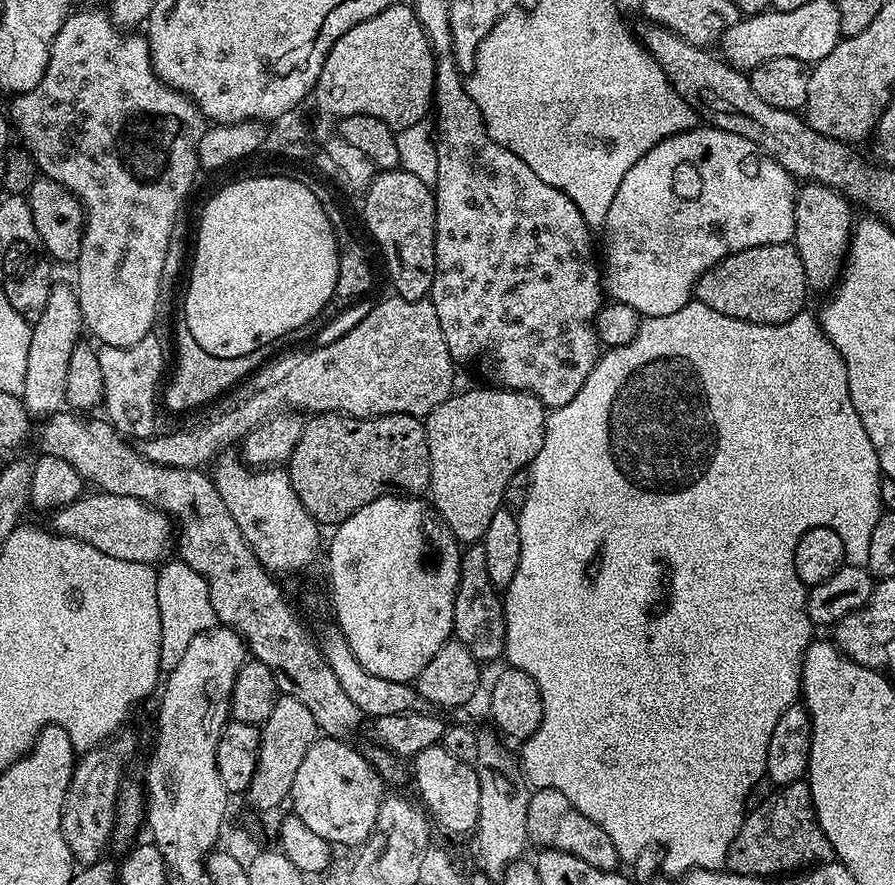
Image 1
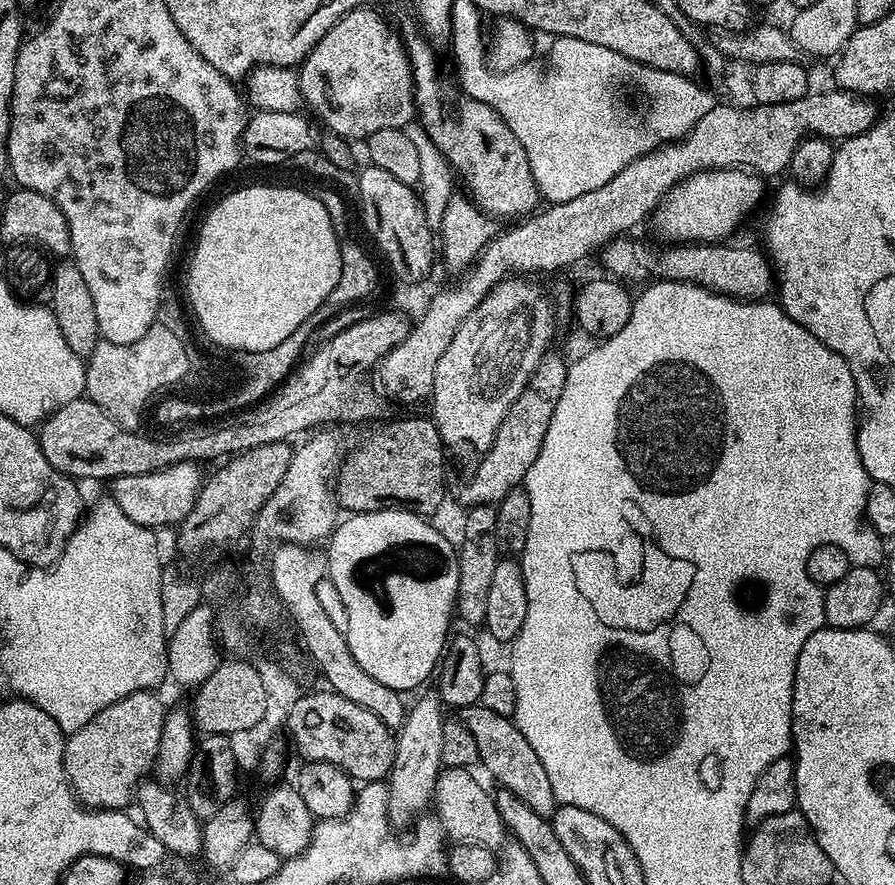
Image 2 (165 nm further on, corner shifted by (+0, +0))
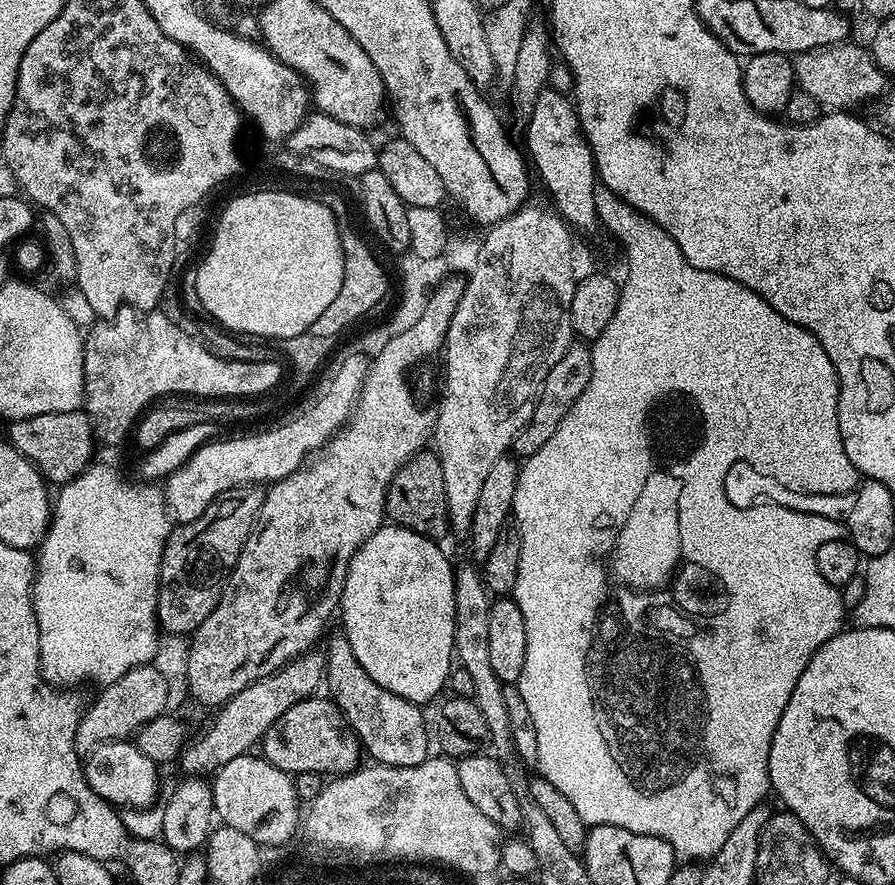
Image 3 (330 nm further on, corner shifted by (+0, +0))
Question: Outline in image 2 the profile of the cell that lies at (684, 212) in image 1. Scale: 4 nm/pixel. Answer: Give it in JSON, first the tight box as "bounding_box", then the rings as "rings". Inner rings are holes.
{"bounding_box":[654,168,765,242],"rings":[[[710,168],[706,172],[692,172],[664,195],[654,212],[654,219],[672,242],[724,242],[763,202],[763,183],[765,181],[757,173],[746,168]]]}

